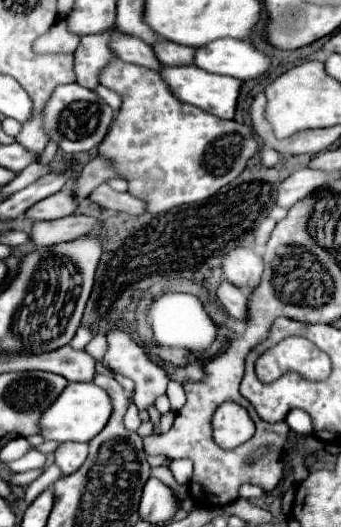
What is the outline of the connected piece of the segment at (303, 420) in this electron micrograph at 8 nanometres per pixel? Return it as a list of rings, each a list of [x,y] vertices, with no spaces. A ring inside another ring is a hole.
[[[300,409],[290,411],[286,417],[286,423],[290,425],[290,429],[294,433],[300,433],[300,435],[312,435],[312,431],[314,431],[310,415],[306,411],[300,411]]]

